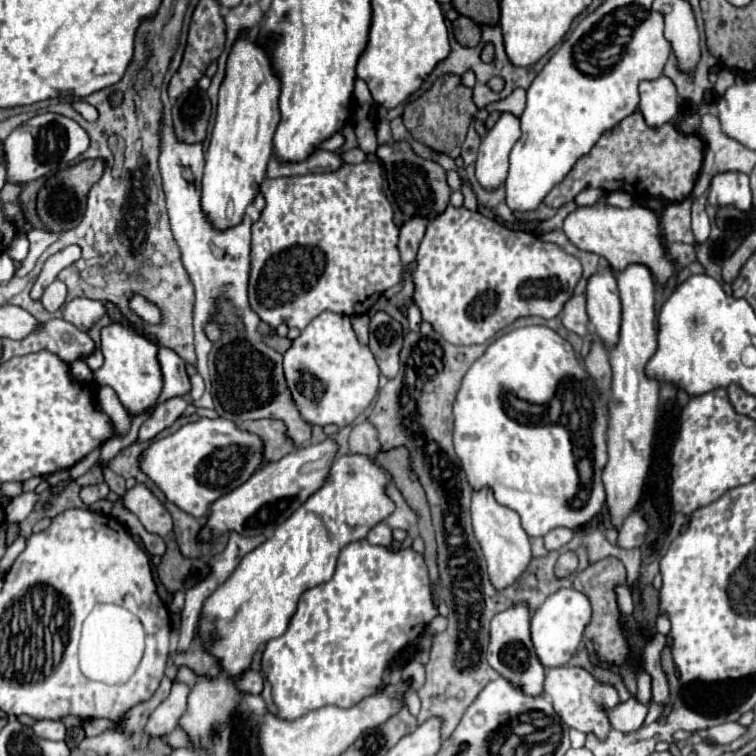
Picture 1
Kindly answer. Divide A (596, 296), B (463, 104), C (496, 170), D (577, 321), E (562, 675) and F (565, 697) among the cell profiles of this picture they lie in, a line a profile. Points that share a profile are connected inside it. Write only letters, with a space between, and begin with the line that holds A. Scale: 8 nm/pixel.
A
B
C
D
E F

